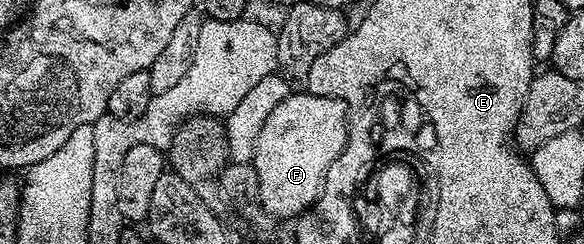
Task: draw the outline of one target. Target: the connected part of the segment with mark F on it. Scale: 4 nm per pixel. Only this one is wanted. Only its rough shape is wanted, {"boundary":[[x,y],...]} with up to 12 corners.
{"boundary":[[294,91],[252,165],[274,218],[300,217],[348,145],[344,100]]}

